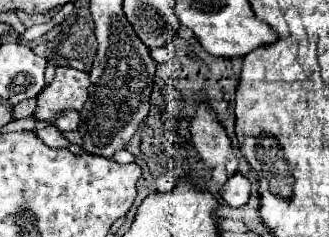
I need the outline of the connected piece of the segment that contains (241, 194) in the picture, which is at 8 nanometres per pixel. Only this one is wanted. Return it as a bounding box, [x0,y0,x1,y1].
[220,172,252,206]

